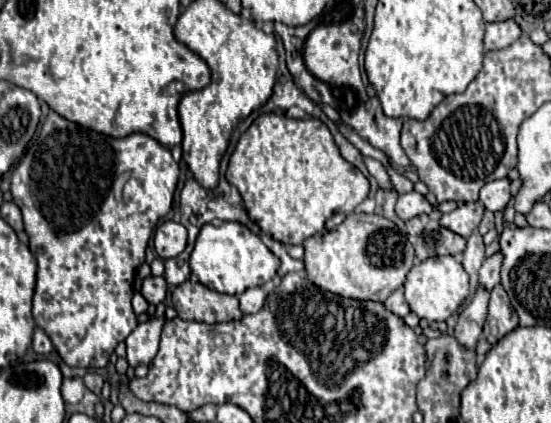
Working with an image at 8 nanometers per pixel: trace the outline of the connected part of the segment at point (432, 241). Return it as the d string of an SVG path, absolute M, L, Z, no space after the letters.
M430 226L424 230L424 242L426 242L426 256L442 256L442 254L460 254L466 248L466 240L448 228L442 226Z

